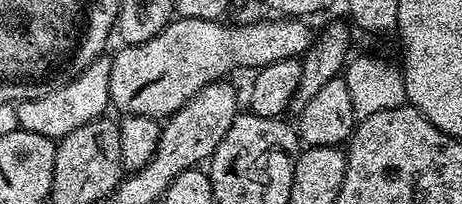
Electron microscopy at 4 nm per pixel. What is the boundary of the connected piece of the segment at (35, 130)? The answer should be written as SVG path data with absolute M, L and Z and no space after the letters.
M98 58L90 68L84 68L79 75L72 77L62 88L41 96L38 100L25 98L16 105L17 126L20 131L31 134L43 134L51 141L59 142L71 130L79 130L79 126L87 126L87 122L102 119L105 111L110 111L109 75L111 66L109 60Z

